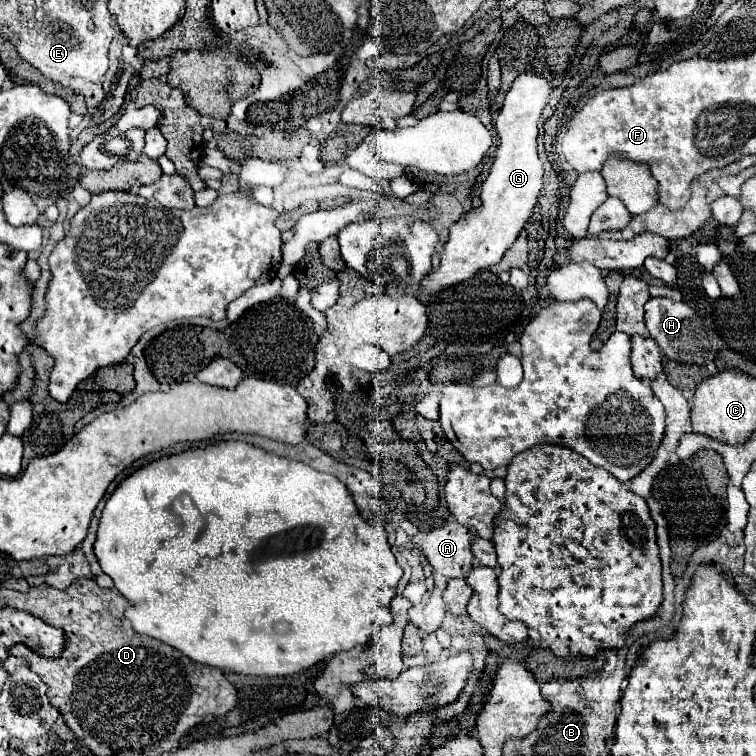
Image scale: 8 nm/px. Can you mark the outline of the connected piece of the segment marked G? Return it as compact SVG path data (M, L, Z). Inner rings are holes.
M531 71L517 75L495 119L499 147L491 173L481 187L481 207L467 211L451 225L449 241L441 255L441 267L433 269L431 275L421 281L423 291L417 297L423 303L427 303L443 287L467 281L479 269L487 269L489 265L499 263L501 255L515 243L521 229L533 215L533 209L539 203L539 191L543 187L543 167L537 155L537 121L545 105L547 99L545 103L539 101L539 75ZM511 95L515 99L511 99Z

